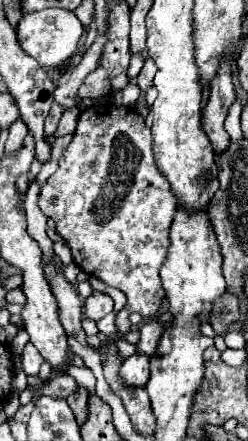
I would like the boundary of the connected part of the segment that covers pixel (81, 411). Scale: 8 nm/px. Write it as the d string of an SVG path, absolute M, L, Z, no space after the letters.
M80 386L74 394L70 394L70 398L66 402L72 408L78 424L84 424L84 418L88 418L88 392L86 392L86 388Z

